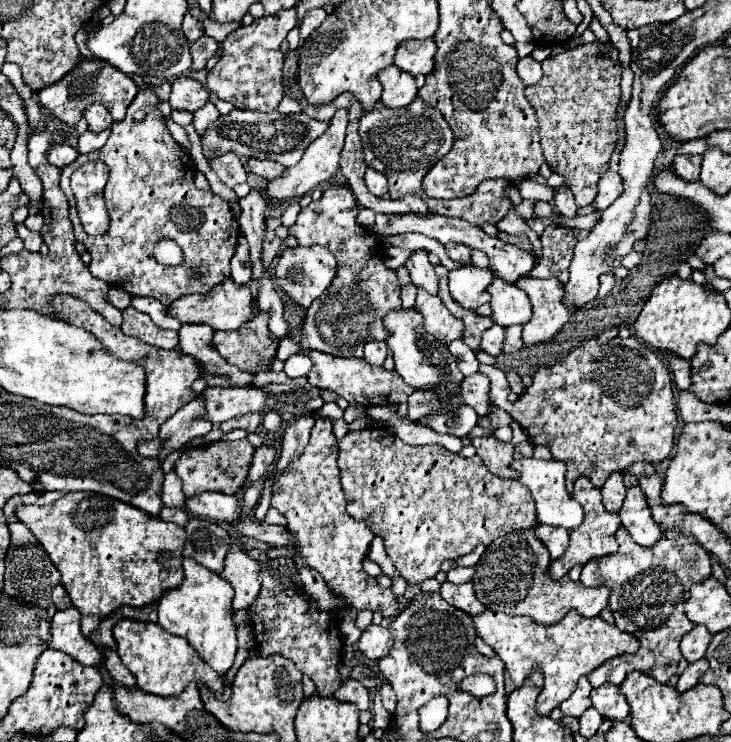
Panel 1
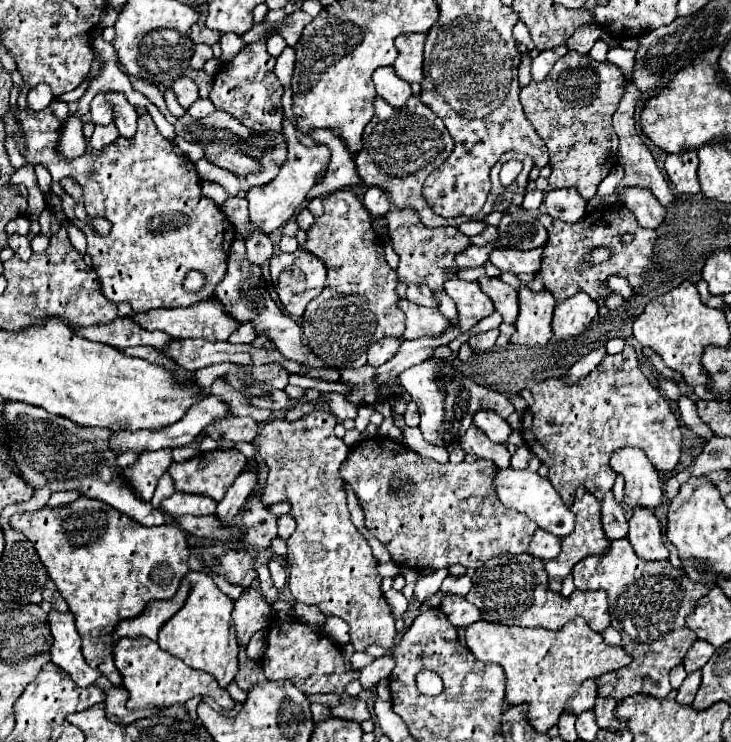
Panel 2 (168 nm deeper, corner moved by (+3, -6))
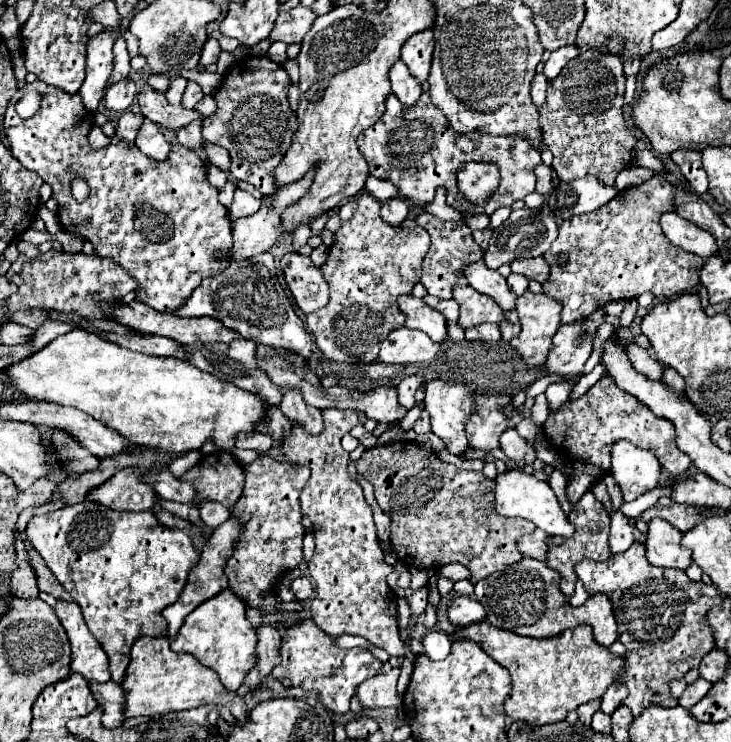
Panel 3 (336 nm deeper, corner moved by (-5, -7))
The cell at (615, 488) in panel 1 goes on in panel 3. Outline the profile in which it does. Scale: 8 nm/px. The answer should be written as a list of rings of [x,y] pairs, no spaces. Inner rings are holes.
[[[620,511],[612,513],[612,523],[610,523],[610,551],[612,553],[622,553],[634,543],[634,525],[632,521],[622,515]]]

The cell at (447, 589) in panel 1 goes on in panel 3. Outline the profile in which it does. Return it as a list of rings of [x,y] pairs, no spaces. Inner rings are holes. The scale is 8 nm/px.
[[[460,595],[450,603],[448,619],[452,625],[470,625],[470,623],[486,621],[486,611],[476,599],[468,595]]]

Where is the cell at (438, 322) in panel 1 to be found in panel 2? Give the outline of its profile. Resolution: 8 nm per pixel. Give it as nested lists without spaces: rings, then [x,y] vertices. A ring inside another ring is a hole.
[[[398,300],[398,308],[406,314],[406,340],[416,340],[422,336],[438,336],[448,328],[448,318],[438,308],[424,308],[416,306],[408,300]]]

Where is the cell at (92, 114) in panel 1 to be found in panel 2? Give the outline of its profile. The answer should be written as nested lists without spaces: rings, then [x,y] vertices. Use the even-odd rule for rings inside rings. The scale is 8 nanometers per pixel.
[[[98,92],[90,102],[90,114],[94,124],[110,124],[112,122],[112,104],[106,100],[106,92]]]

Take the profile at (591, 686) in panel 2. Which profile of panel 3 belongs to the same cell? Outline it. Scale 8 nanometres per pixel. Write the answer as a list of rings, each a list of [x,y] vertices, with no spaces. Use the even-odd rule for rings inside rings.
[[[612,683],[610,687],[608,687],[608,691],[604,693],[604,697],[602,697],[602,703],[600,703],[600,711],[604,711],[604,713],[612,713],[620,703],[622,703],[622,699],[628,695],[628,689],[624,687],[624,683]]]

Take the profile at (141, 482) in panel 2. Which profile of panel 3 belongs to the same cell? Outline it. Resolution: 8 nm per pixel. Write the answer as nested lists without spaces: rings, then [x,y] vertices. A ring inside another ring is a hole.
[[[132,467],[120,469],[112,479],[88,493],[88,499],[116,511],[150,511],[156,507],[156,491],[142,481],[144,473]]]

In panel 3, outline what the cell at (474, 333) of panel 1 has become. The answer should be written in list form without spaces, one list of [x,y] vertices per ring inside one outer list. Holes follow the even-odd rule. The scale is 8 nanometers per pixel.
[[[430,213],[418,215],[416,225],[424,227],[432,237],[432,245],[430,245],[430,249],[428,249],[424,261],[422,261],[420,283],[426,287],[427,293],[430,293],[430,295],[441,299],[451,299],[454,286],[468,284],[466,275],[464,275],[464,267],[468,267],[468,263],[472,263],[472,261],[480,261],[482,259],[482,249],[476,245],[476,241],[472,239],[472,231],[466,225],[444,223]]]

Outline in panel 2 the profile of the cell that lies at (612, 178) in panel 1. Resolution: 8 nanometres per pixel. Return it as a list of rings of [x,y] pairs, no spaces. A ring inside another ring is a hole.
[[[624,190],[620,194],[620,202],[630,208],[642,228],[658,228],[664,222],[666,210],[656,202],[650,190]]]

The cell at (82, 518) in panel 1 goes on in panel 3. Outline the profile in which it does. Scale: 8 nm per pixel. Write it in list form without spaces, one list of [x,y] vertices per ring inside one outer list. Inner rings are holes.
[[[82,501],[42,517],[32,517],[26,527],[26,539],[42,555],[62,587],[80,605],[90,633],[102,643],[102,649],[110,659],[110,673],[114,683],[122,683],[124,671],[130,663],[130,647],[138,637],[164,635],[166,621],[162,617],[162,609],[176,603],[186,585],[188,571],[200,559],[192,539],[184,531],[160,525],[152,511],[114,511],[96,501]]]

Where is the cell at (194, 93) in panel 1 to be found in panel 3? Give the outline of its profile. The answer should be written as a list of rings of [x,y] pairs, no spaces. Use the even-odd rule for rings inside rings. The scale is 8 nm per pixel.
[[[188,81],[188,87],[186,87],[184,97],[182,97],[182,105],[188,107],[188,109],[194,109],[194,105],[196,105],[202,97],[204,97],[202,87],[200,87],[198,83],[194,83],[194,81]]]

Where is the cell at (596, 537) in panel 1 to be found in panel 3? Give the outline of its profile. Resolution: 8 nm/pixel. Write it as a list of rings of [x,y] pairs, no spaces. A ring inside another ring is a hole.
[[[592,491],[584,493],[580,497],[580,501],[576,501],[572,505],[572,511],[570,511],[570,523],[574,525],[576,533],[574,537],[570,539],[562,539],[562,537],[550,537],[548,545],[550,545],[550,551],[548,551],[548,557],[546,557],[546,565],[556,569],[560,575],[562,575],[562,581],[560,581],[560,589],[566,597],[570,597],[574,593],[574,583],[576,583],[576,573],[574,573],[574,567],[582,561],[582,559],[592,559],[592,561],[604,561],[608,559],[612,553],[610,553],[610,547],[608,547],[608,529],[610,529],[610,515],[604,507],[604,503],[600,503]]]

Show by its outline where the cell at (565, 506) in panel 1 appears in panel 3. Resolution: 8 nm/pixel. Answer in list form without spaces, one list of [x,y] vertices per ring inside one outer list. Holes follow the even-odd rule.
[[[524,471],[498,473],[498,477],[496,477],[496,511],[500,511],[500,515],[508,515],[508,517],[524,517],[524,519],[532,521],[538,529],[546,531],[548,535],[560,535],[560,537],[574,535],[574,527],[572,527],[572,523],[568,523],[568,515],[562,511],[558,497],[550,489],[550,485]]]

